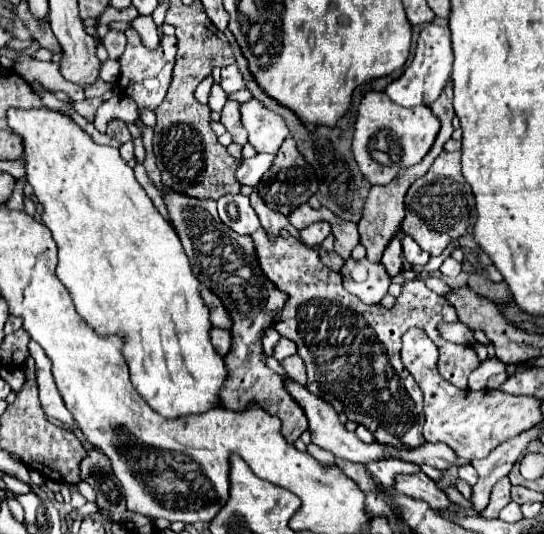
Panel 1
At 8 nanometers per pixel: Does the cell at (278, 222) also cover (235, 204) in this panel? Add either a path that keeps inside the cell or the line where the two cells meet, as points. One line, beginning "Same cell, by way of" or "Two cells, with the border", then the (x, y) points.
Two cells, with the border (249, 197), (250, 203), (252, 204), (252, 207), (254, 208), (256, 215), (258, 215), (258, 219), (260, 220), (261, 228)

